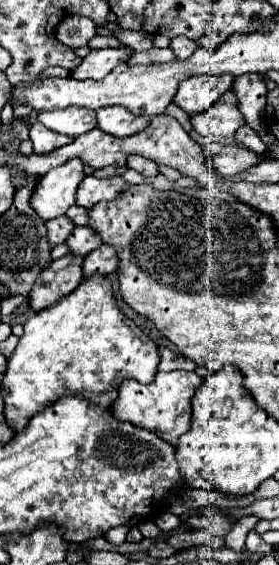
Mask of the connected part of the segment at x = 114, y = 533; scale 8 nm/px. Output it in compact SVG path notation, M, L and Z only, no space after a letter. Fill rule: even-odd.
M130 524L116 526L114 530L110 530L110 532L106 534L106 540L108 540L110 544L122 544L124 538L126 538L126 534L128 534L128 530L130 530Z

